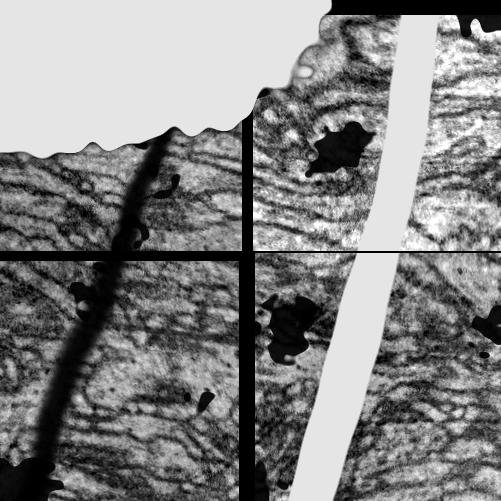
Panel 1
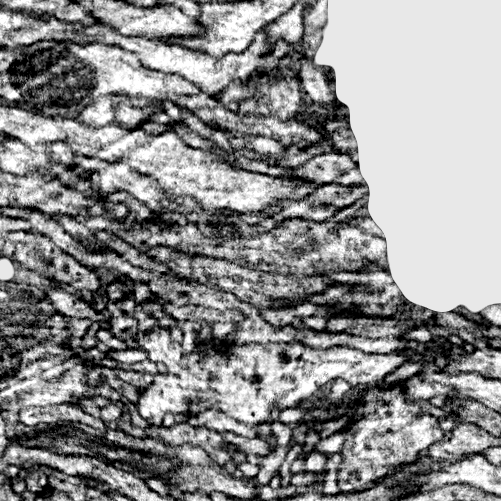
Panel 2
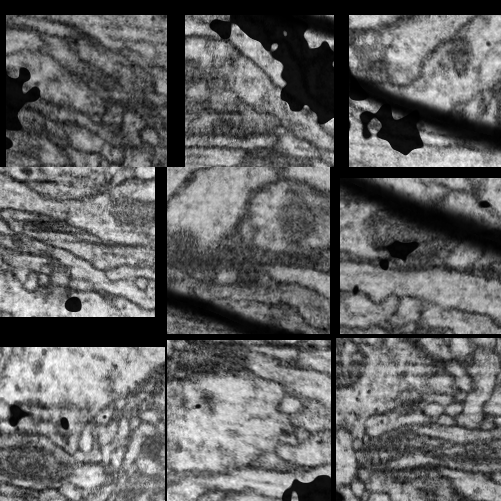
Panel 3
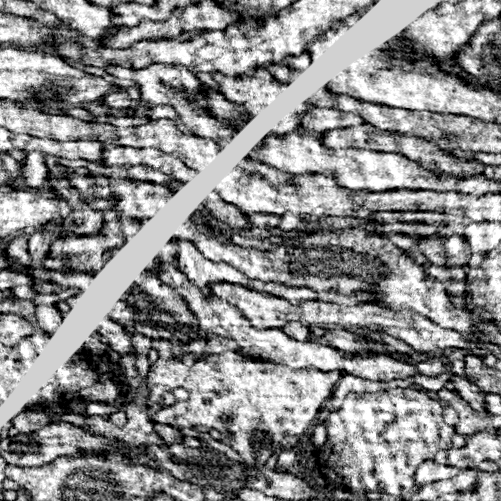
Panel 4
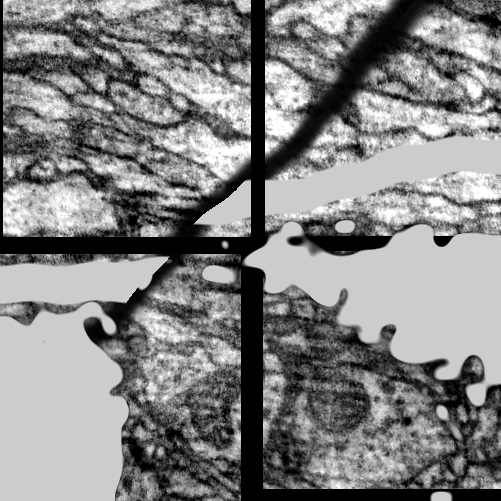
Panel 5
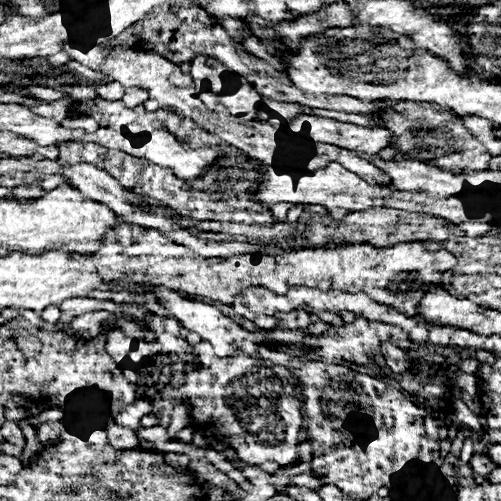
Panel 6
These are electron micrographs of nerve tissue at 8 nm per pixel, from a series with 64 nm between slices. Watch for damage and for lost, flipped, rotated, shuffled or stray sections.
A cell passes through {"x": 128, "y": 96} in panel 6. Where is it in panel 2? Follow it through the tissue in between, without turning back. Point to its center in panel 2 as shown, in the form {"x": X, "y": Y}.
{"x": 103, "y": 110}

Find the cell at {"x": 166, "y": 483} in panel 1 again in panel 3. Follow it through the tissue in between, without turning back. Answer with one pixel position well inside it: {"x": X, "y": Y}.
{"x": 53, "y": 499}

